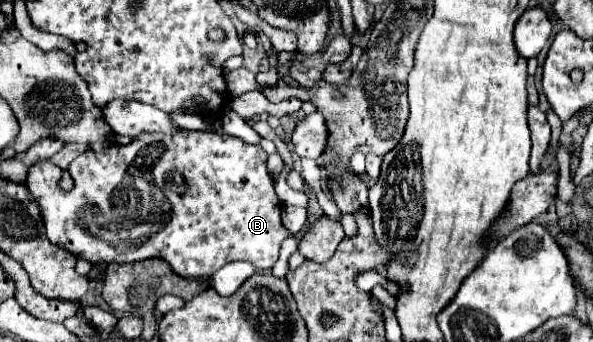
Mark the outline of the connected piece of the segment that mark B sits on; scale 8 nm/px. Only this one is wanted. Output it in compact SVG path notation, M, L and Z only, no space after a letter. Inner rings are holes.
M179 130L179 134L139 134L125 146L95 144L77 156L67 172L73 178L71 190L59 186L63 170L41 160L29 168L25 184L41 208L47 238L99 268L111 262L163 258L183 278L209 278L233 260L249 260L259 270L271 270L279 258L281 242L291 236L281 224L281 202L267 172L265 150L231 134Z

